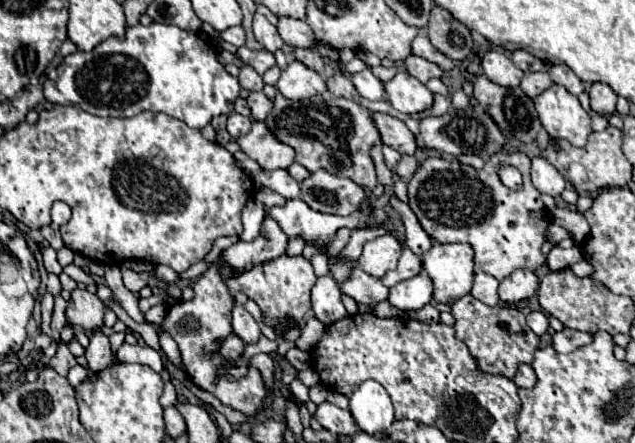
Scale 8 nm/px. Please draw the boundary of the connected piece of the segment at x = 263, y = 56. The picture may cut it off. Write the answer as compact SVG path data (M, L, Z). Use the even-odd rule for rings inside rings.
M241 46L237 54L239 54L239 58L241 58L245 64L253 66L259 74L263 74L265 70L269 70L269 68L273 68L273 66L277 64L277 62L275 62L275 56L273 56L271 52L267 52L267 50L255 52L255 50L249 50L247 46Z

